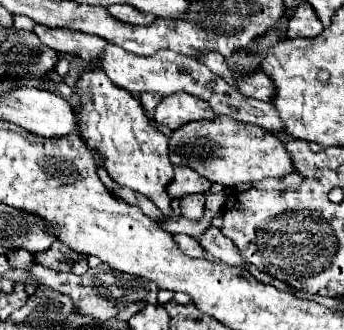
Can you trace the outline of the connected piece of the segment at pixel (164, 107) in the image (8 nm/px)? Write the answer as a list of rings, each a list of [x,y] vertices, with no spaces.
[[[185,92],[161,98],[161,102],[153,114],[153,120],[157,124],[169,126],[171,130],[185,126],[187,122],[191,122],[195,118],[215,118],[215,112],[209,108],[209,104],[205,100],[199,100]]]

